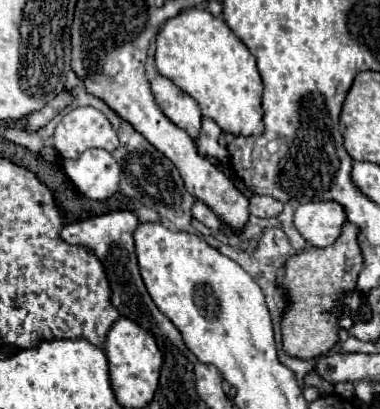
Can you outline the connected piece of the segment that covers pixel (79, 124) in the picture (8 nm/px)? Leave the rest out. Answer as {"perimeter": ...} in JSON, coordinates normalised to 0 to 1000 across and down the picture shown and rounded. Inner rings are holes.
{"perimeter":[[[200,262],[147,306],[142,364],[168,389],[205,389],[205,379],[237,359],[263,359],[295,374],[311,364],[311,325],[258,267]]]}

